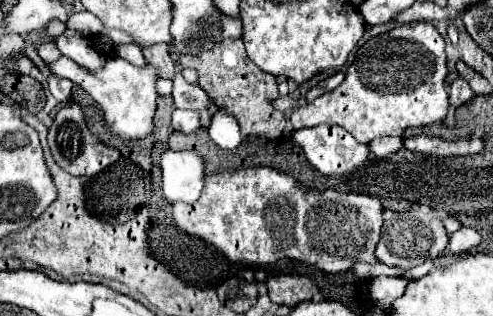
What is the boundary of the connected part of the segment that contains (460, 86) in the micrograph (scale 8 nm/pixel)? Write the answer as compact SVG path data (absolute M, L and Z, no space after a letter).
M462 78L456 79L450 86L448 114L446 115L446 125L454 125L455 110L462 104L468 102L474 96L473 91L467 81Z

